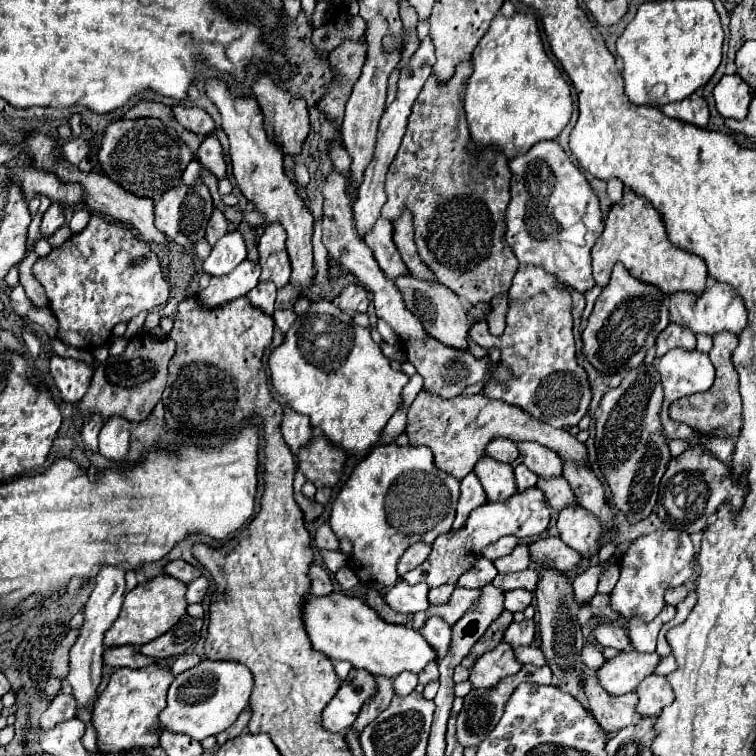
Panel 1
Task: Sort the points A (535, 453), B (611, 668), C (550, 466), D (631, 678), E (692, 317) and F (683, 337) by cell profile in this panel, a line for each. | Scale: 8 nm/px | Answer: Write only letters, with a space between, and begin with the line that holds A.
A C
B D
E
F

